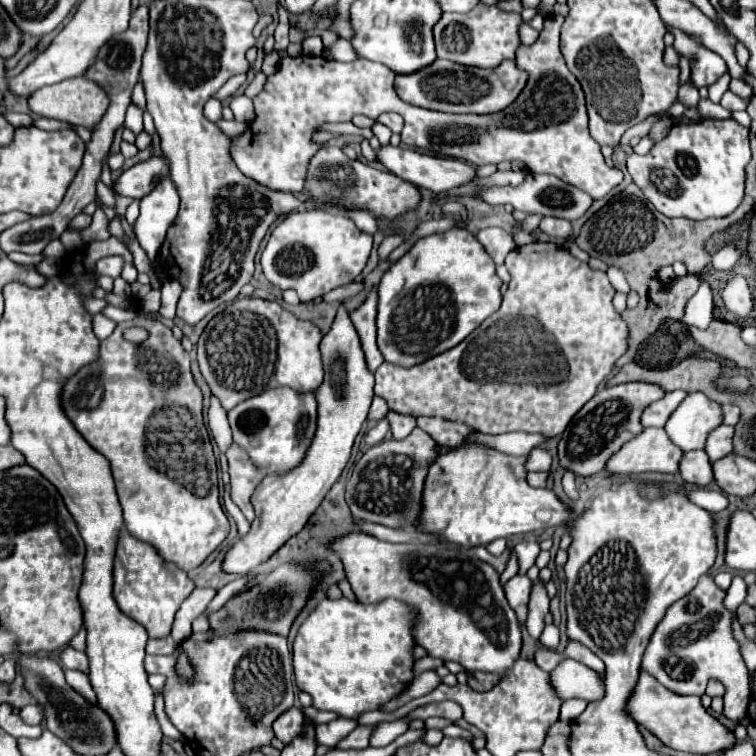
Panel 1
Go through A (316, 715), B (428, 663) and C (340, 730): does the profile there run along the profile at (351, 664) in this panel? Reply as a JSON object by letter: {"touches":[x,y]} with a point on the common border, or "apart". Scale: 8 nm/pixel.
{"A":{"touches":[326,710]},"B":{"touches":[412,668]},"C":{"touches":[348,717]}}

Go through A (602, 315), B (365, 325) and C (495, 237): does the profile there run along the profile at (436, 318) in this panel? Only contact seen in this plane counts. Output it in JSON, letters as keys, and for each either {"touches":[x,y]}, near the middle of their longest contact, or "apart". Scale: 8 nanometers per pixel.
{"A":{"touches":[448,348]},"B":{"touches":[376,325]},"C":{"touches":[485,249]}}

